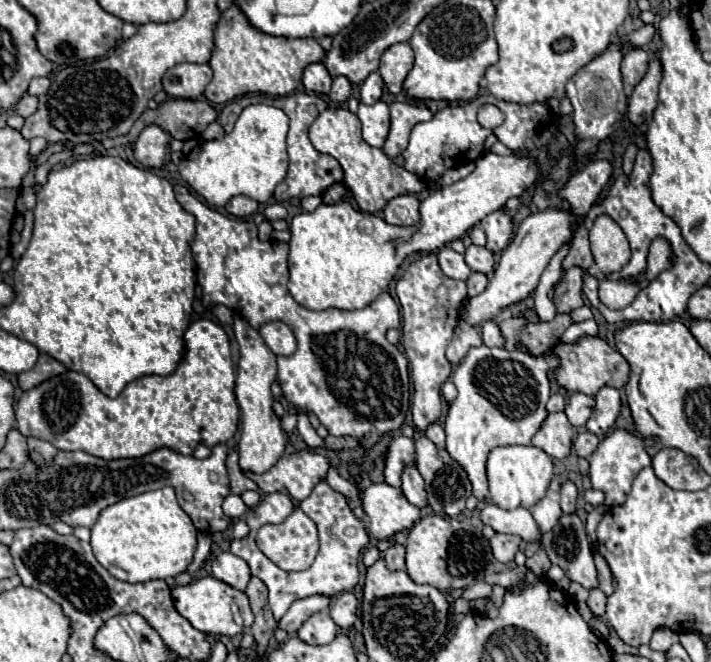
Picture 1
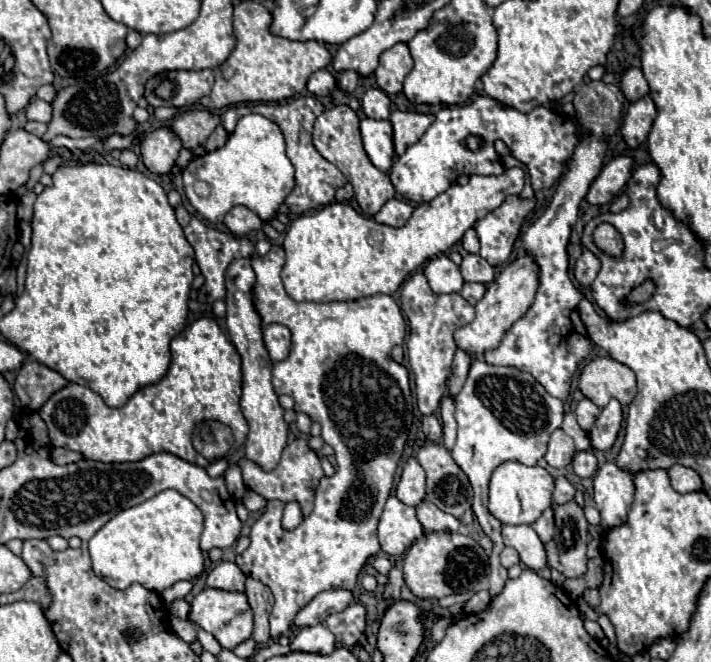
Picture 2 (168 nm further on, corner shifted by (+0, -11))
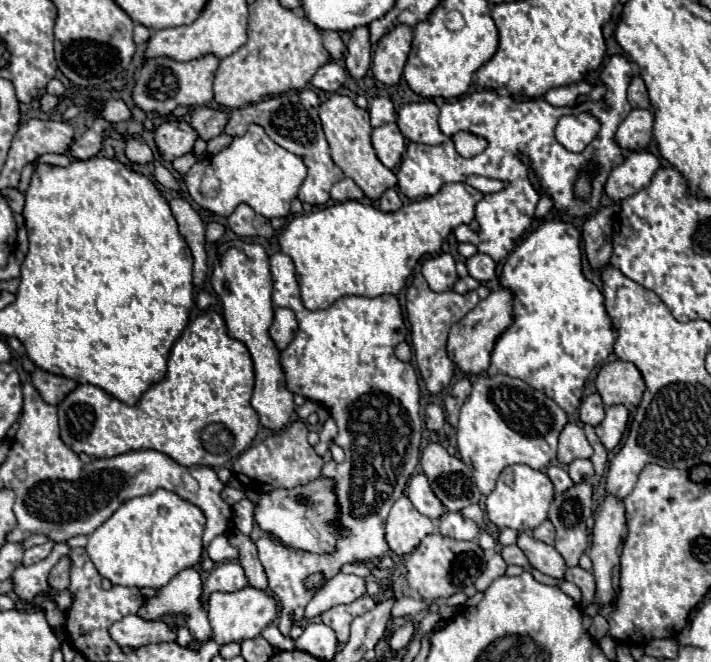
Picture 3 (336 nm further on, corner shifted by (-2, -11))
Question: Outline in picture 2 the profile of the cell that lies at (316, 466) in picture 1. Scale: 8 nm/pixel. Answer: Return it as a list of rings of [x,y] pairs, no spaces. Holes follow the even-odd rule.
[[[293,440],[291,444],[287,444],[287,448],[283,450],[283,456],[281,456],[281,462],[271,472],[263,472],[257,464],[253,464],[249,460],[239,460],[239,466],[241,466],[245,486],[249,490],[257,492],[259,496],[263,496],[265,500],[281,500],[281,502],[293,502],[295,500],[301,506],[303,518],[307,518],[313,512],[315,490],[319,486],[319,480],[323,478],[323,468],[321,468],[321,460],[307,446],[305,440]]]

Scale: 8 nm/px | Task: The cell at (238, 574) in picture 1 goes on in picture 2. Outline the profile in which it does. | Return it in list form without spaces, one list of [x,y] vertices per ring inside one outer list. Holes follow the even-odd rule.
[[[219,562],[209,572],[207,586],[229,590],[229,592],[245,592],[245,574],[233,562]]]

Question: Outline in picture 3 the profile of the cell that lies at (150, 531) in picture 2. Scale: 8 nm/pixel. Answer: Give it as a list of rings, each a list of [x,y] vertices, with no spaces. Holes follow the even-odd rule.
[[[157,490],[149,496],[139,496],[139,498],[123,502],[115,510],[115,514],[89,536],[85,550],[91,558],[91,562],[95,564],[95,568],[99,570],[99,574],[103,578],[111,580],[113,586],[115,584],[135,586],[135,588],[145,586],[145,588],[159,590],[183,568],[191,568],[191,566],[199,564],[201,552],[203,552],[203,546],[201,546],[203,528],[205,528],[205,516],[199,508],[195,508],[191,502],[181,500],[173,492]]]

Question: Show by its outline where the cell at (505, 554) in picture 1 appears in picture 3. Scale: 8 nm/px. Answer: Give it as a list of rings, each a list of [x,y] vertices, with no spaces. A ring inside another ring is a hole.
[[[517,544],[503,546],[503,548],[501,548],[501,556],[503,556],[503,560],[505,560],[507,564],[517,564],[517,566],[521,566],[521,568],[525,568],[525,570],[531,570],[527,556],[521,552],[521,548],[519,548]]]

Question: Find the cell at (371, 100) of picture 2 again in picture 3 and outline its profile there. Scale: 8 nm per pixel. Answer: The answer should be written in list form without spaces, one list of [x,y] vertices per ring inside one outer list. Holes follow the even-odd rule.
[[[375,98],[371,104],[369,104],[369,114],[371,114],[371,126],[377,128],[377,126],[383,126],[387,122],[395,122],[395,108],[391,104],[389,98]]]

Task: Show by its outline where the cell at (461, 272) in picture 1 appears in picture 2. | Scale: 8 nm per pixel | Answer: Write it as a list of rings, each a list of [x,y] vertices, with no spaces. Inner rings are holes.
[[[437,256],[427,262],[425,276],[429,280],[429,286],[435,294],[449,294],[449,292],[461,292],[465,280],[459,272],[459,266],[451,262],[447,256]]]

